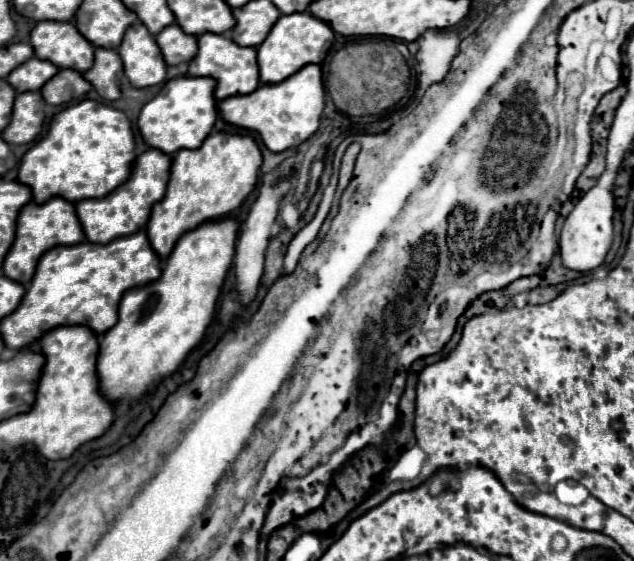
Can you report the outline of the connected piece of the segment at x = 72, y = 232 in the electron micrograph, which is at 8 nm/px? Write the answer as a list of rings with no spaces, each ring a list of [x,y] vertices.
[[[52,197],[46,203],[28,203],[22,207],[22,211],[18,215],[16,239],[4,259],[2,271],[6,277],[10,277],[22,285],[30,285],[42,253],[46,253],[48,249],[52,249],[56,245],[72,245],[72,243],[82,243],[82,241],[84,241],[84,231],[80,227],[76,209],[70,201]]]

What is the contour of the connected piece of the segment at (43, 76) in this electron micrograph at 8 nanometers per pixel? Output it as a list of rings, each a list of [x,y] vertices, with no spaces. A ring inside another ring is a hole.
[[[32,57],[28,59],[26,63],[22,63],[20,67],[16,67],[10,75],[8,75],[8,83],[18,91],[18,93],[24,93],[24,91],[38,91],[42,89],[42,85],[52,79],[52,75],[58,73],[58,67],[44,61],[44,59],[38,59],[38,57]]]

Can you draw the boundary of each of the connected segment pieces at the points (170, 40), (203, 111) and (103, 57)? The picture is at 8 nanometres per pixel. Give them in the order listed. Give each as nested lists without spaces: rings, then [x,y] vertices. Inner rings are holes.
[[[172,23],[166,29],[162,29],[156,35],[156,43],[160,43],[166,65],[188,63],[198,51],[198,39],[194,35],[184,33],[178,23]]]
[[[184,75],[184,77],[166,81],[162,91],[140,111],[138,127],[144,141],[150,147],[160,149],[168,155],[178,149],[198,149],[202,141],[208,137],[208,133],[212,131],[218,117],[214,87],[216,87],[216,81],[212,77]]]
[[[96,49],[96,61],[92,69],[84,73],[84,79],[92,83],[102,99],[114,101],[120,97],[120,79],[124,77],[122,59],[116,49]]]

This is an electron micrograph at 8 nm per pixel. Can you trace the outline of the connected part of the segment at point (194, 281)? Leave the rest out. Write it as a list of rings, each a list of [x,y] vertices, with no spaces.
[[[234,217],[204,221],[200,227],[180,237],[174,251],[168,255],[168,261],[160,279],[146,283],[142,287],[136,287],[124,295],[120,303],[120,319],[116,327],[108,329],[102,335],[100,353],[98,353],[100,389],[110,401],[118,403],[124,399],[130,399],[130,401],[138,399],[156,383],[156,379],[172,375],[180,367],[184,357],[190,353],[190,349],[194,349],[200,343],[206,327],[212,321],[220,289],[230,269],[236,237],[238,237],[238,221]]]

